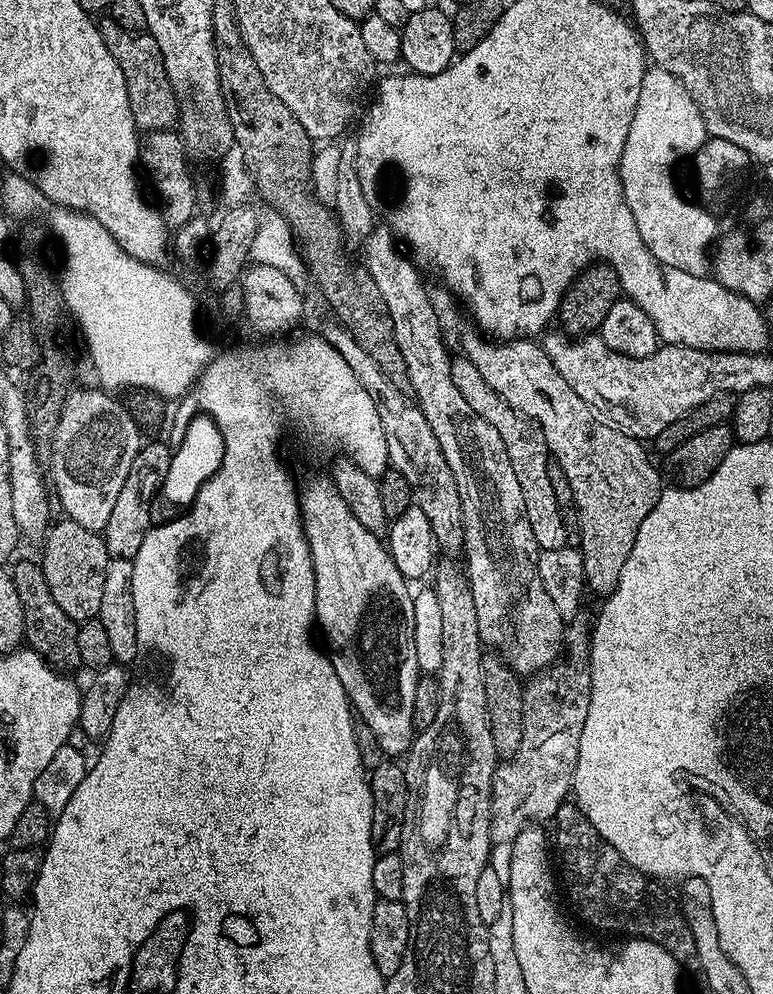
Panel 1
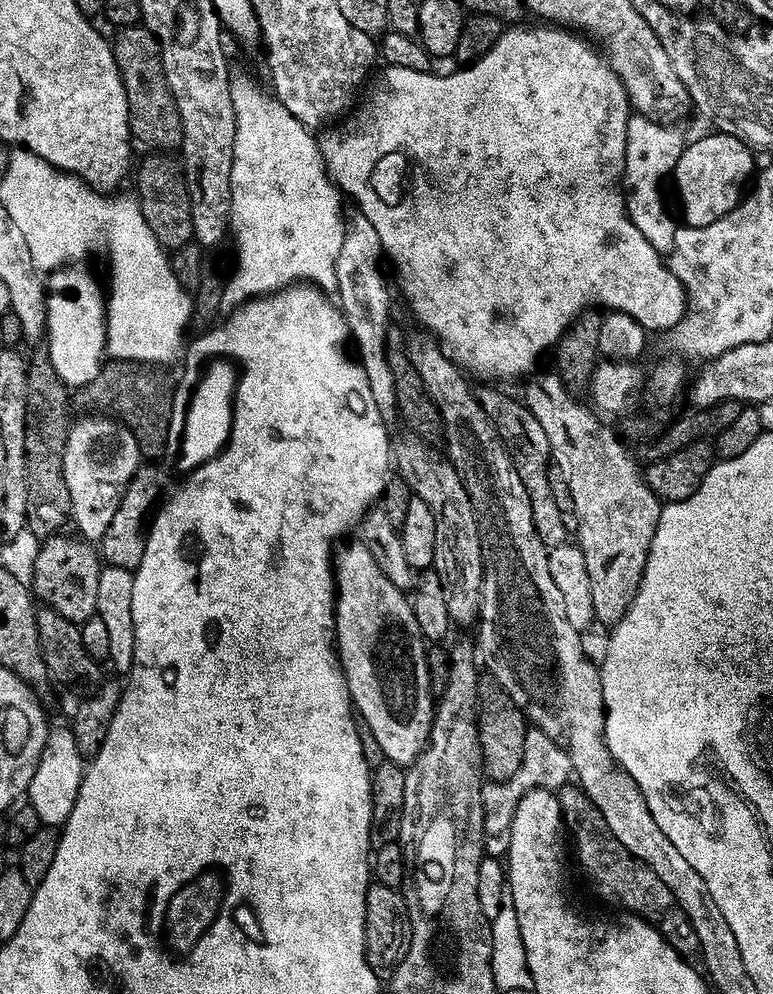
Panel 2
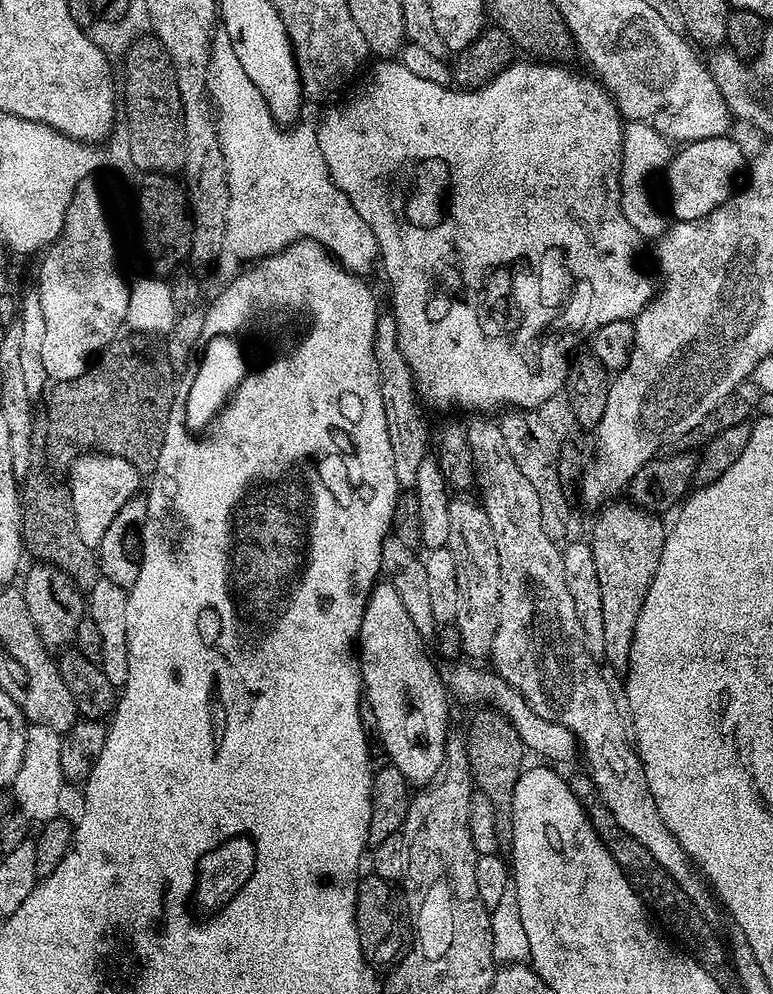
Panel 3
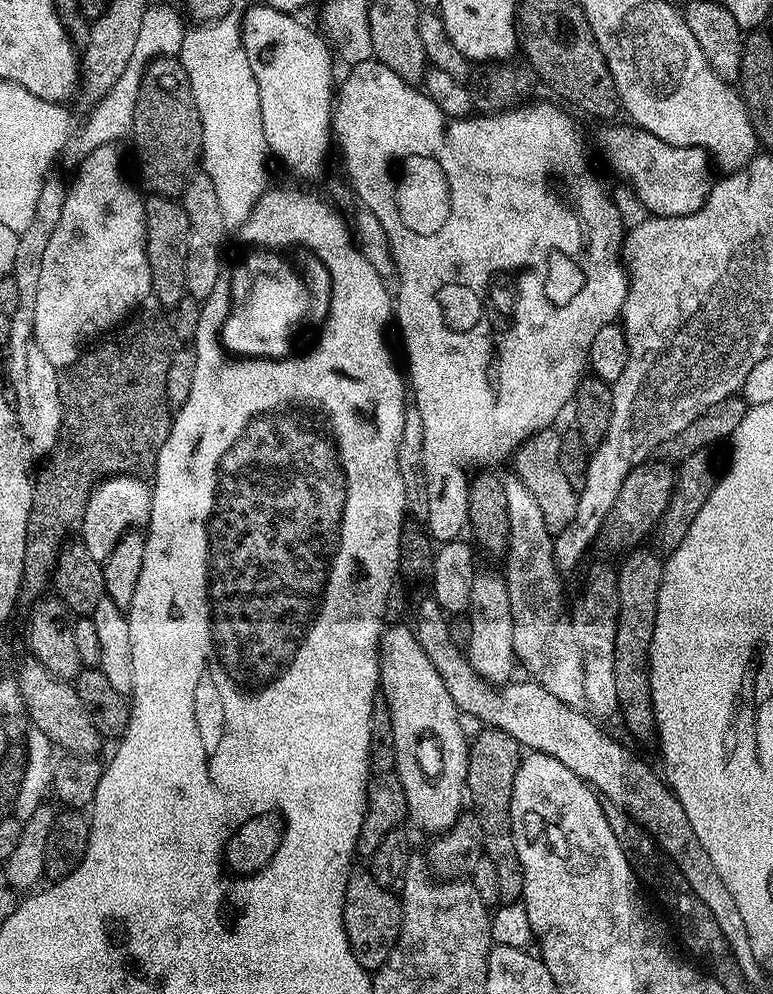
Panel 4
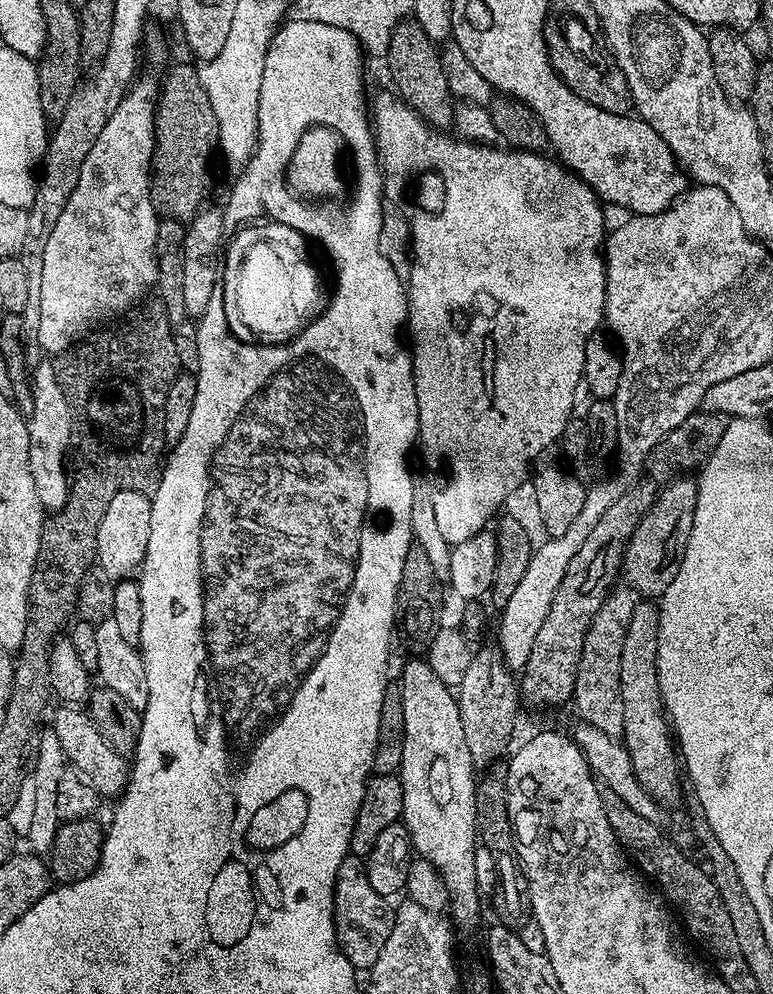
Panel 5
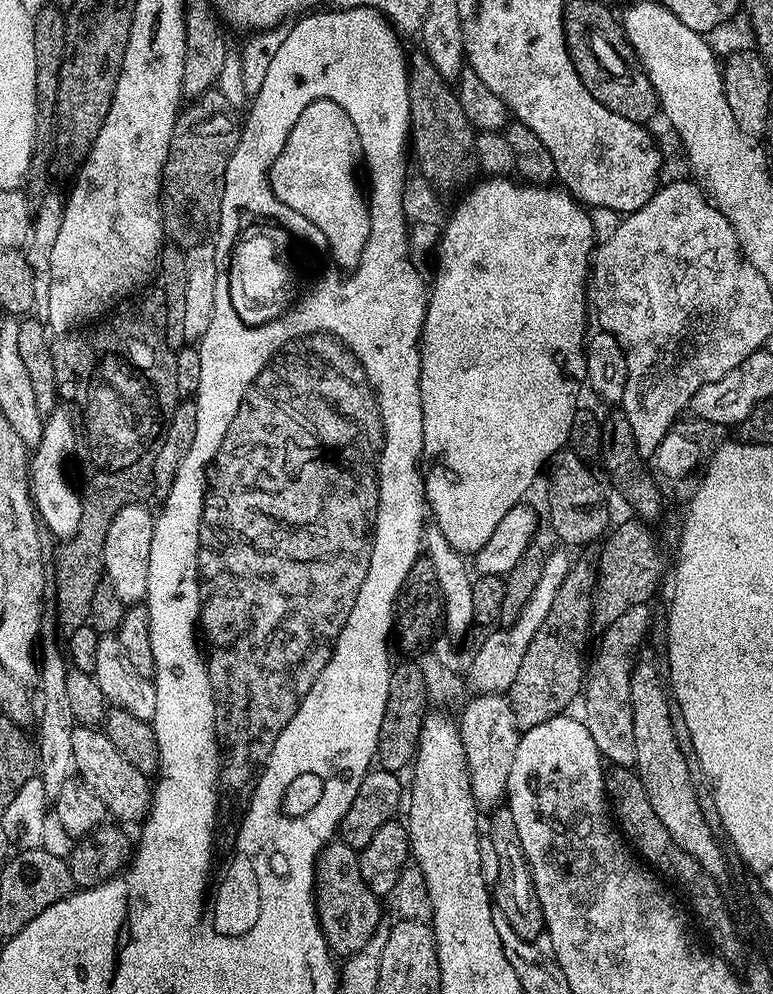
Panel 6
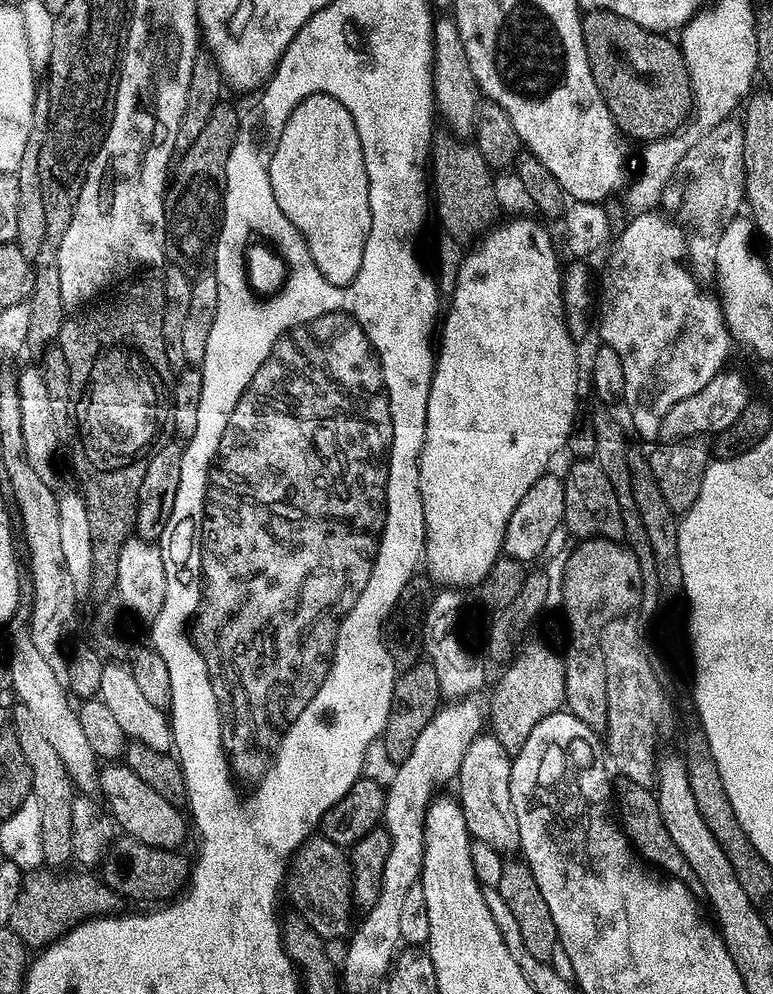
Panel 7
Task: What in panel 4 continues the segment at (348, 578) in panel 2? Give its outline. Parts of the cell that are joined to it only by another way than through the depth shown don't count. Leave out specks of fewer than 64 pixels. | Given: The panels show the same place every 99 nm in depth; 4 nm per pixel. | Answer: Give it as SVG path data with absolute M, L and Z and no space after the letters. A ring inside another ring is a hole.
M389 623L380 633L380 682L379 695L388 704L390 726L394 734L394 750L396 751L396 777L406 790L406 802L411 823L425 828L431 834L443 834L454 826L454 822L462 815L463 804L466 804L466 781L468 779L469 737L464 737L464 728L460 725L462 713L456 707L454 698L446 690L438 670L434 670L434 662L426 658L426 650L418 642L415 631L404 624Z

